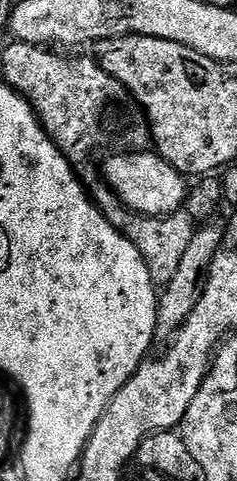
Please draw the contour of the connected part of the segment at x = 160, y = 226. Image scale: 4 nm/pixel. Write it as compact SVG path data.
M103 190L93 194L95 205L105 216L105 220L109 220L109 224L113 224L113 228L117 228L117 232L121 232L121 236L129 240L133 248L137 248L137 252L149 268L149 276L155 281L156 287L167 286L169 280L173 280L173 276L177 273L181 256L185 256L185 248L189 248L189 240L193 240L197 229L196 219L188 216L186 209L183 208L176 210L173 214L165 214L162 218L136 214L135 211L128 210L114 193Z

